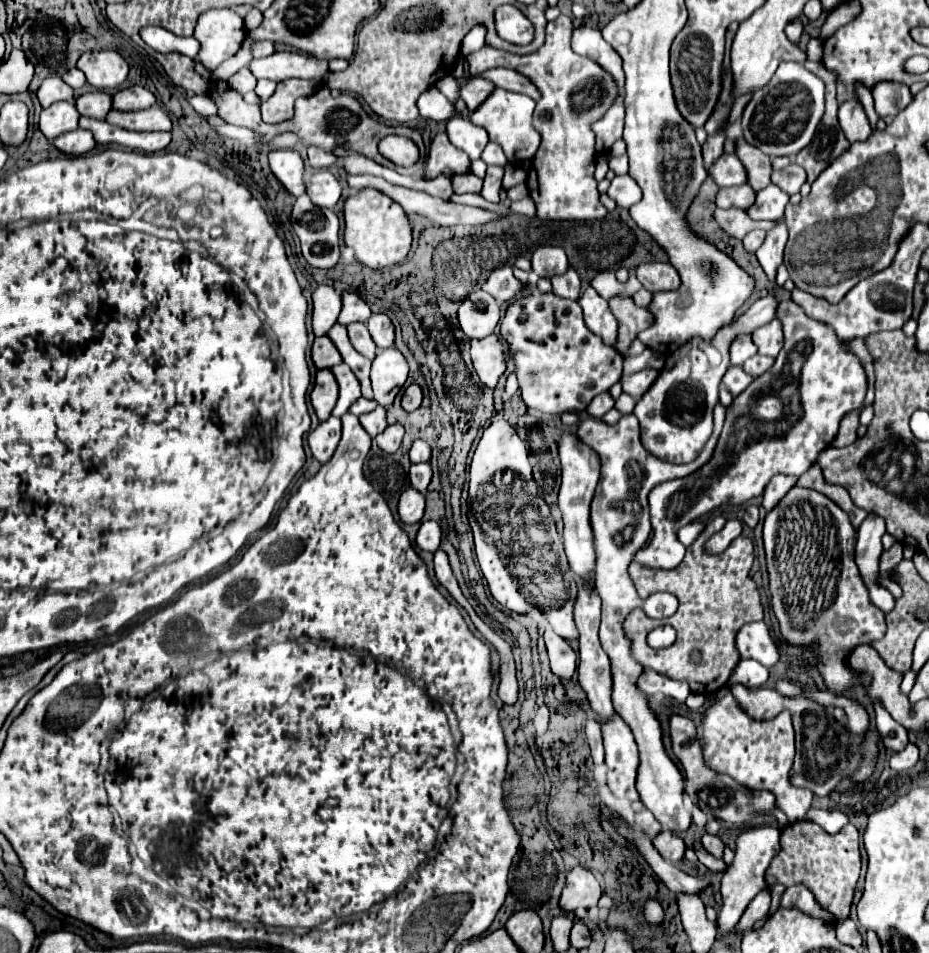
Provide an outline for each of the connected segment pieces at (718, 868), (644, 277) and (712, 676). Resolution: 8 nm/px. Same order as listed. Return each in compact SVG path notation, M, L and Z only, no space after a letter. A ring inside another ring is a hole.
M697 851L699 862L707 867L708 870L714 873L724 873L727 870L727 865L723 860L716 859L714 856L707 853L707 851Z
M647 262L647 264L641 264L637 268L635 276L643 284L643 288L649 290L649 292L677 290L679 284L681 284L677 270L671 264L665 264L665 262Z
M717 516L713 518L705 532L687 548L687 554L683 562L673 570L653 570L645 568L639 562L629 566L629 574L637 586L637 592L641 598L647 598L655 592L671 592L679 598L679 610L671 618L653 620L643 610L633 610L625 622L627 636L631 638L633 656L645 666L655 672L661 672L673 680L685 680L691 688L691 692L697 694L711 694L721 690L733 668L739 664L741 656L735 648L735 636L737 630L749 622L763 620L763 606L761 596L757 590L757 584L749 578L749 570L755 560L753 552L753 540L751 540L751 552L721 552L721 554L707 554L705 542L717 534L725 526L725 518ZM645 624L671 624L677 632L677 640L671 648L653 650L649 644L645 644ZM699 650L701 658L699 664L693 664L691 652Z

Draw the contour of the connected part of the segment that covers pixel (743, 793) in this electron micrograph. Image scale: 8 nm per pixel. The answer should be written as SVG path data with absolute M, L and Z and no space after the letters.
M671 716L671 738L673 738L673 752L679 758L683 770L685 770L685 792L691 796L691 800L705 812L711 814L723 822L731 822L731 824L743 824L749 822L757 816L775 816L779 822L779 828L785 828L789 824L787 816L777 810L775 806L775 798L771 792L767 790L749 790L745 786L741 786L739 782L735 782L733 778L719 774L715 770L711 770L705 760L703 760L703 744L701 740L697 740L697 730L691 724L691 720L687 716Z

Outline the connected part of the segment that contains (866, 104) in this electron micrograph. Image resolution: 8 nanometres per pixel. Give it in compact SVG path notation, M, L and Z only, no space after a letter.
M859 86L857 90L859 90L859 98L861 98L861 104L863 104L863 110L865 110L865 114L867 114L869 122L871 122L871 128L877 130L879 116L877 116L877 112L875 112L875 108L873 108L873 96L871 96L871 90L865 90L865 88L861 88L861 86Z

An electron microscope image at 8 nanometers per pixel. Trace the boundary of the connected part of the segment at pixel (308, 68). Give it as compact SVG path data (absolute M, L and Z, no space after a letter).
M275 52L267 58L253 60L249 70L255 78L269 78L277 82L287 78L323 80L323 76L329 74L329 64L327 60L319 60L303 52Z

